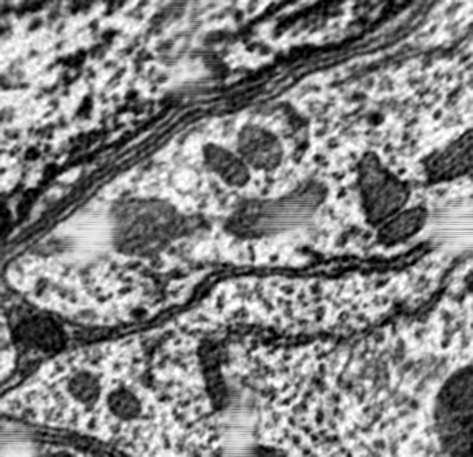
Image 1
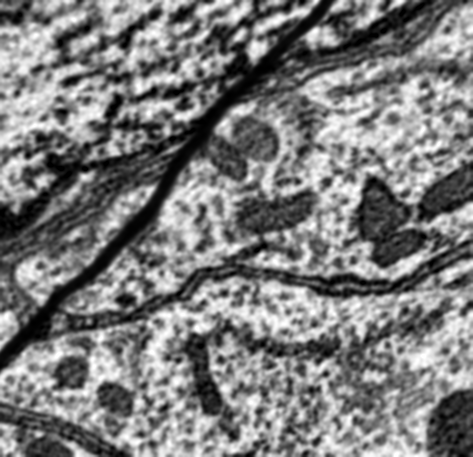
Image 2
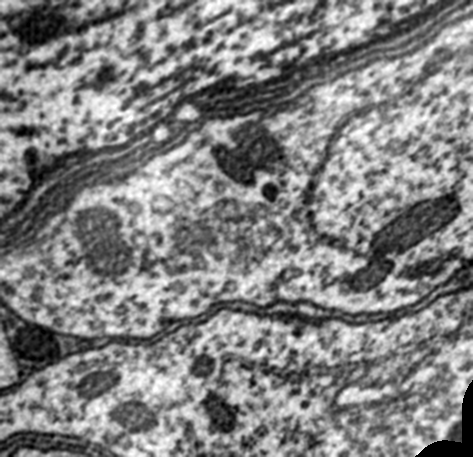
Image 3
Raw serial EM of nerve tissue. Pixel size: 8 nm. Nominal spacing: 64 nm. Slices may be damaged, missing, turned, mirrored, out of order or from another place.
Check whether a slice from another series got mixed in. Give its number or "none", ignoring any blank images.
none

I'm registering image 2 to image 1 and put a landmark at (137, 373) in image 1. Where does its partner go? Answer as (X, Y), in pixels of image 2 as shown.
(125, 366)

